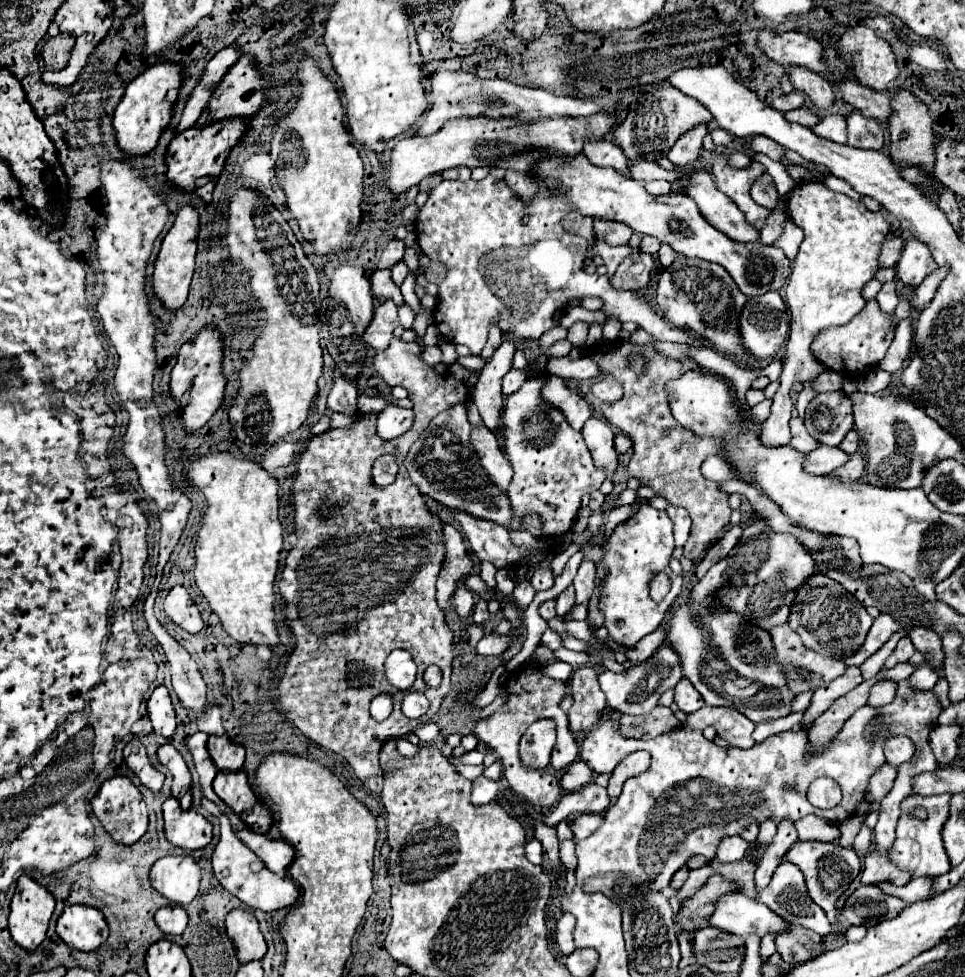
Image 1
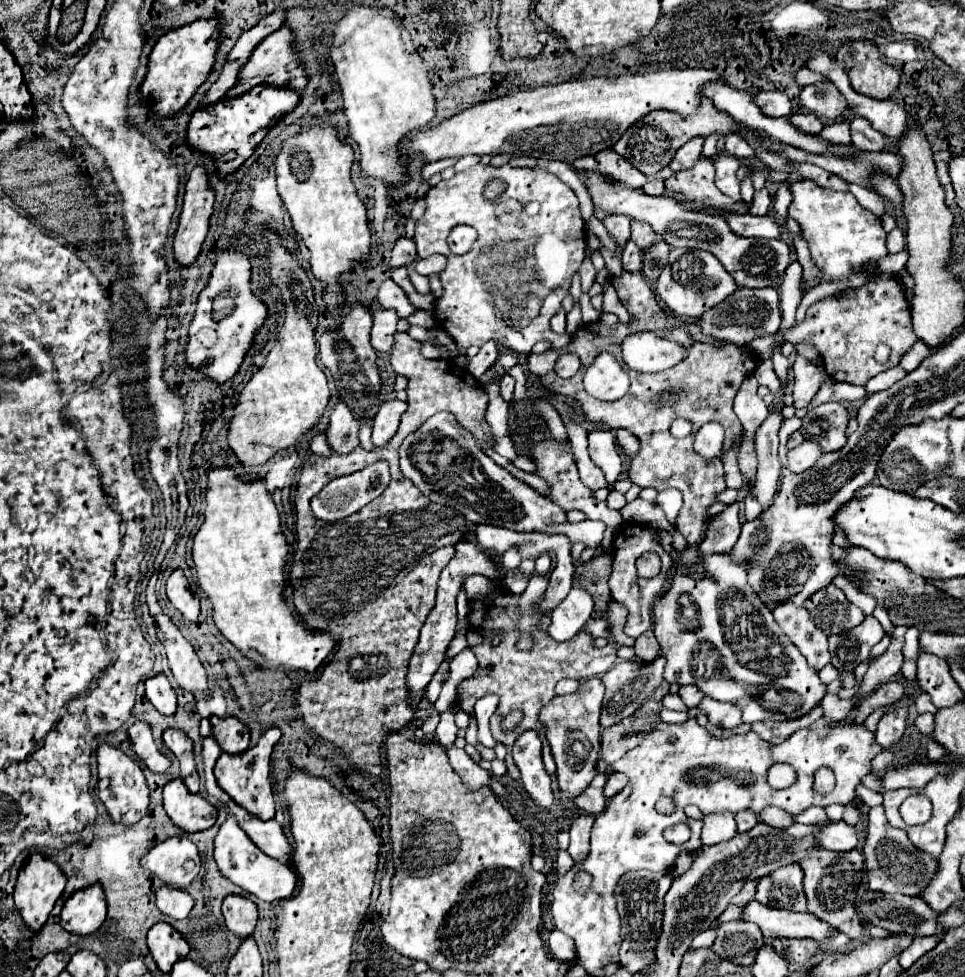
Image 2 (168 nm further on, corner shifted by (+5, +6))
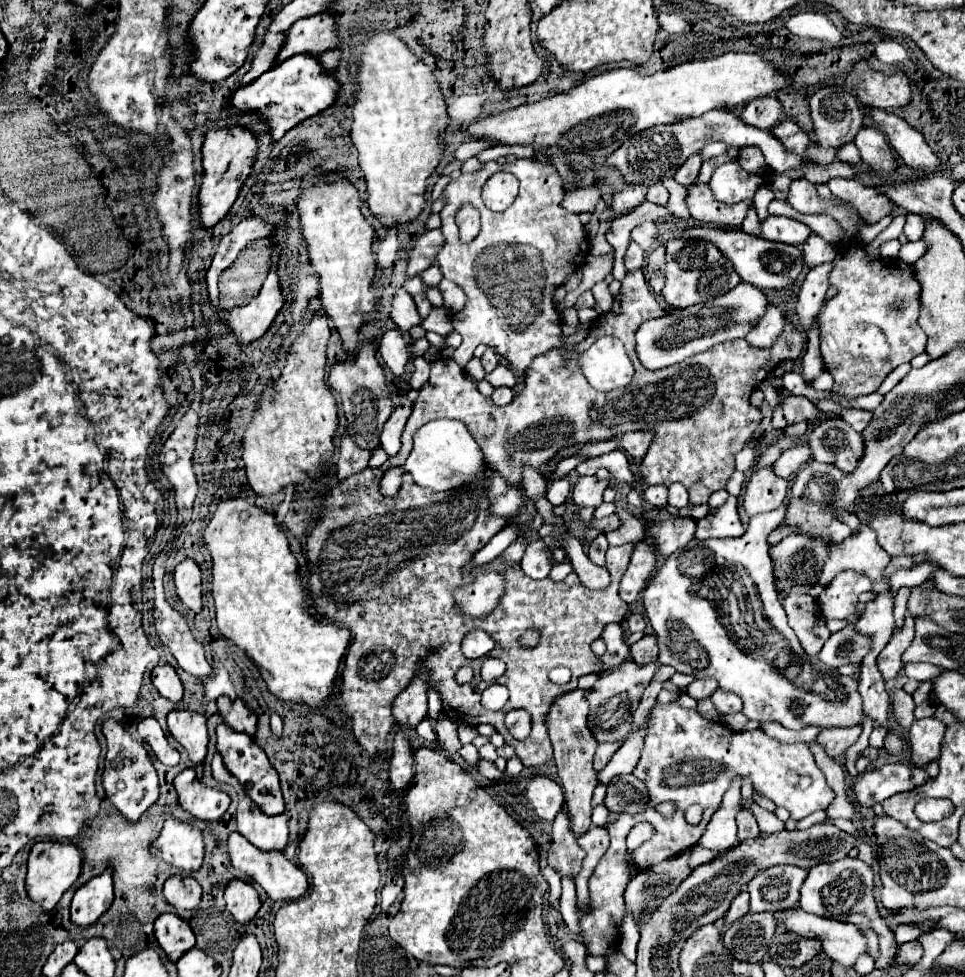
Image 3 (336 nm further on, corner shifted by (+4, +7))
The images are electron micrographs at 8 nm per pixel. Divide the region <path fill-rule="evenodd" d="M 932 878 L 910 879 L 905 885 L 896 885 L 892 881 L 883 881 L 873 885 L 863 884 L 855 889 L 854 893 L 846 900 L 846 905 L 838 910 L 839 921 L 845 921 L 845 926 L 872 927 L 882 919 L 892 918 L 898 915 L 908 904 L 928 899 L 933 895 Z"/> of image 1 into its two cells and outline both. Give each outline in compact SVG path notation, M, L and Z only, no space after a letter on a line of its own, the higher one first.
M932 878L910 879L905 885L896 885L892 881L883 881L876 883L887 895L898 897L899 900L905 901L905 904L916 903L928 899L933 895Z
M863 884L855 889L846 900L846 905L838 910L839 921L845 921L845 926L872 927L882 919L898 915L906 907L905 901L892 897L876 887L876 884Z

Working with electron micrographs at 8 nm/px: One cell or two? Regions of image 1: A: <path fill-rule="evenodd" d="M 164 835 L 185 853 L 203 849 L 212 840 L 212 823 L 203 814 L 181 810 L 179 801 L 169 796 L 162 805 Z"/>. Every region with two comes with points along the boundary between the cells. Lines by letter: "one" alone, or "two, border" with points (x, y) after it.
A: one

